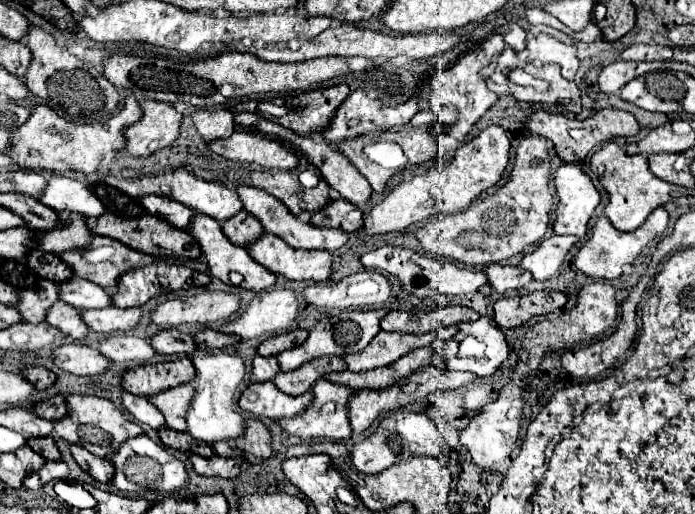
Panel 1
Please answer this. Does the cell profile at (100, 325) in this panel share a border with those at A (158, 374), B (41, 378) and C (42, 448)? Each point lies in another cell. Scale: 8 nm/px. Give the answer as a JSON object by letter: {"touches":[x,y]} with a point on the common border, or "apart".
{"A":"apart","B":"apart","C":"apart"}

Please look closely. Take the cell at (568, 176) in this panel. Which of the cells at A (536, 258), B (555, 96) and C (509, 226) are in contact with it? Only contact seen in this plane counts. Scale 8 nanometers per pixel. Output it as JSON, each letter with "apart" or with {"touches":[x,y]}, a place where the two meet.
{"A":{"touches":[569,234]},"B":"apart","C":{"touches":[552,213]}}

